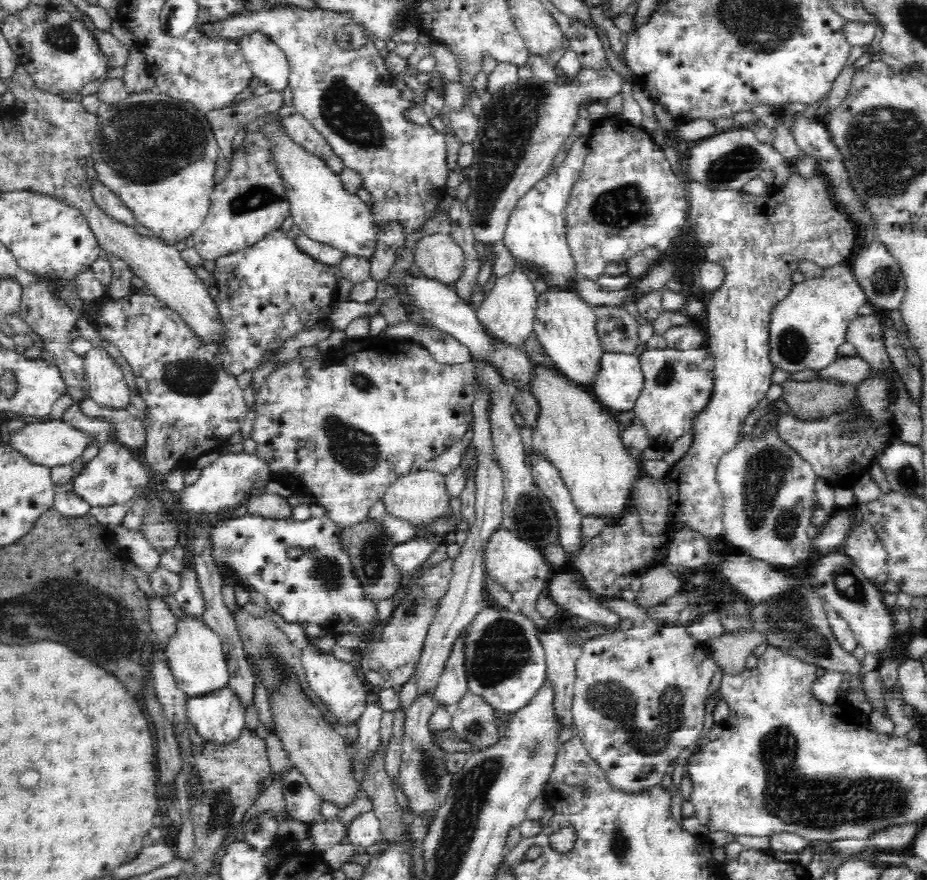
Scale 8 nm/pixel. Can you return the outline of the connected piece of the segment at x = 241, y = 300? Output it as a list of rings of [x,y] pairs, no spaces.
[[[280,229],[267,232],[256,244],[239,250],[231,255],[220,256],[215,260],[212,271],[216,278],[219,296],[214,298],[220,317],[226,329],[226,348],[222,355],[217,354],[222,366],[230,374],[237,376],[243,372],[254,372],[268,354],[278,352],[282,343],[296,331],[316,321],[326,322],[336,296],[336,266],[328,266],[314,259],[296,245],[295,239]]]

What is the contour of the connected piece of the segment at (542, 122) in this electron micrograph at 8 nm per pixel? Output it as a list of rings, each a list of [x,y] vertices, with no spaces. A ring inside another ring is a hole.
[[[606,60],[606,66],[602,68],[581,67],[572,80],[543,82],[532,77],[508,84],[485,98],[483,111],[478,116],[477,136],[471,143],[474,148],[474,158],[468,166],[466,175],[471,190],[466,198],[466,206],[470,210],[474,240],[482,242],[485,246],[498,246],[498,242],[503,240],[509,212],[533,184],[544,178],[552,166],[552,160],[556,158],[558,151],[568,140],[568,136],[573,134],[580,108],[594,102],[604,102],[607,98],[620,93],[624,83]]]

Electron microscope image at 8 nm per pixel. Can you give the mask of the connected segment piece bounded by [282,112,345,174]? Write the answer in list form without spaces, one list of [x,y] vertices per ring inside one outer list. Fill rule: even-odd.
[[[295,112],[288,118],[282,118],[282,123],[284,123],[284,129],[288,131],[288,135],[298,145],[303,146],[308,152],[315,154],[315,156],[324,159],[336,174],[341,173],[341,170],[345,167],[344,161],[332,151],[327,141],[312,126],[309,120]]]

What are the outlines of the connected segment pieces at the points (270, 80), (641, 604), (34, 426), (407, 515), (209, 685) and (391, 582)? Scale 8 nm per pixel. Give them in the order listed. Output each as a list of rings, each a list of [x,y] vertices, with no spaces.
[[[264,32],[244,34],[237,40],[253,77],[271,90],[282,92],[288,86],[289,62],[285,53]]]
[[[670,567],[651,568],[642,578],[642,583],[643,586],[636,592],[633,603],[640,610],[664,604],[668,598],[682,590],[682,581]]]
[[[50,419],[25,424],[20,430],[10,434],[9,444],[14,445],[20,453],[24,453],[34,463],[52,468],[53,466],[68,466],[76,462],[86,452],[86,448],[96,442],[96,437],[97,434],[88,434],[84,430],[78,430],[61,419]]]
[[[425,467],[404,476],[400,476],[392,485],[389,485],[388,491],[383,497],[386,511],[390,516],[396,516],[403,520],[408,520],[416,525],[428,524],[436,518],[452,514],[450,509],[450,500],[447,489],[445,488],[446,475],[440,472],[432,472]]]
[[[188,614],[176,616],[173,631],[169,634],[164,653],[178,688],[187,697],[195,697],[220,688],[229,681],[229,668],[220,635],[210,629],[204,618],[192,618]]]
[[[367,517],[358,524],[345,526],[342,534],[343,546],[347,548],[351,557],[352,569],[356,577],[362,581],[366,595],[376,602],[394,596],[402,580],[402,571],[400,567],[396,567],[392,559],[392,552],[399,544],[390,539],[390,535],[384,531],[382,525],[380,521]]]

